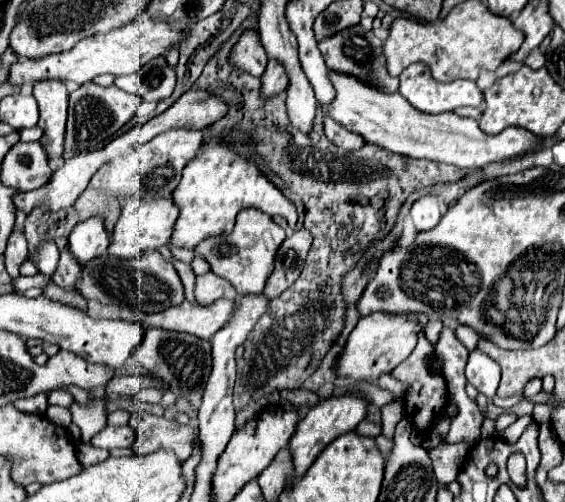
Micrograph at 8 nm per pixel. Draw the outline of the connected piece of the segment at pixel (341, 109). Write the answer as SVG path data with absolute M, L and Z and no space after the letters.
M329 72L329 78L337 88L337 96L333 104L325 106L325 114L337 120L339 124L343 124L349 132L361 134L369 144L375 144L389 152L445 162L461 170L475 170L491 162L519 158L539 148L541 138L533 136L531 132L525 132L523 128L511 126L495 136L489 136L479 128L477 120L473 118L461 118L453 112L437 114L437 116L423 114L415 110L405 98L401 98L399 92L385 94L367 84L361 84L357 78L343 76L337 72Z

